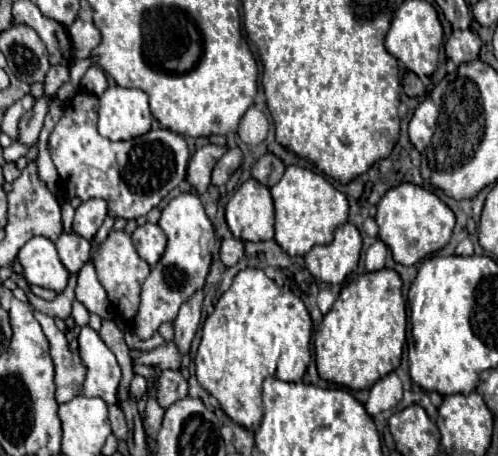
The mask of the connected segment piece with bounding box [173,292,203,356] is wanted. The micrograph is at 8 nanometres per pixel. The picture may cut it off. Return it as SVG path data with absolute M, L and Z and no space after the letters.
M195 292L195 296L191 296L191 300L187 300L187 304L183 304L183 308L179 310L179 314L173 322L175 344L181 352L181 356L185 356L189 352L191 340L199 328L201 304L203 304L203 292Z

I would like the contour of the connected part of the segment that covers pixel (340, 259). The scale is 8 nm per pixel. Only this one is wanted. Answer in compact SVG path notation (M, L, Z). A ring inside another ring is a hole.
M343 224L335 230L335 238L327 246L315 246L305 264L313 278L325 284L341 284L347 274L357 268L361 254L361 234L353 224Z

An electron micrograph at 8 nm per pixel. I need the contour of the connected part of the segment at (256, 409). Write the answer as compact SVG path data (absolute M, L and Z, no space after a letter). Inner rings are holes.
M259 268L241 270L231 288L219 298L213 314L203 324L201 344L195 356L197 380L199 384L219 400L223 412L239 426L247 430L257 430L261 424L261 384L267 376L275 376L283 382L299 382L311 360L311 318L297 294L287 288L279 288L271 278Z

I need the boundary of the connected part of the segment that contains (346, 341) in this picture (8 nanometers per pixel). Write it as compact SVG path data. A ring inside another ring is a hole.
M383 268L379 272L367 272L359 276L357 280L343 286L333 308L325 314L321 326L315 332L315 362L319 376L331 384L345 386L349 390L371 388L379 378L399 368L405 344L405 330L407 330L407 314L405 314L405 300L401 296L399 274L395 270Z

